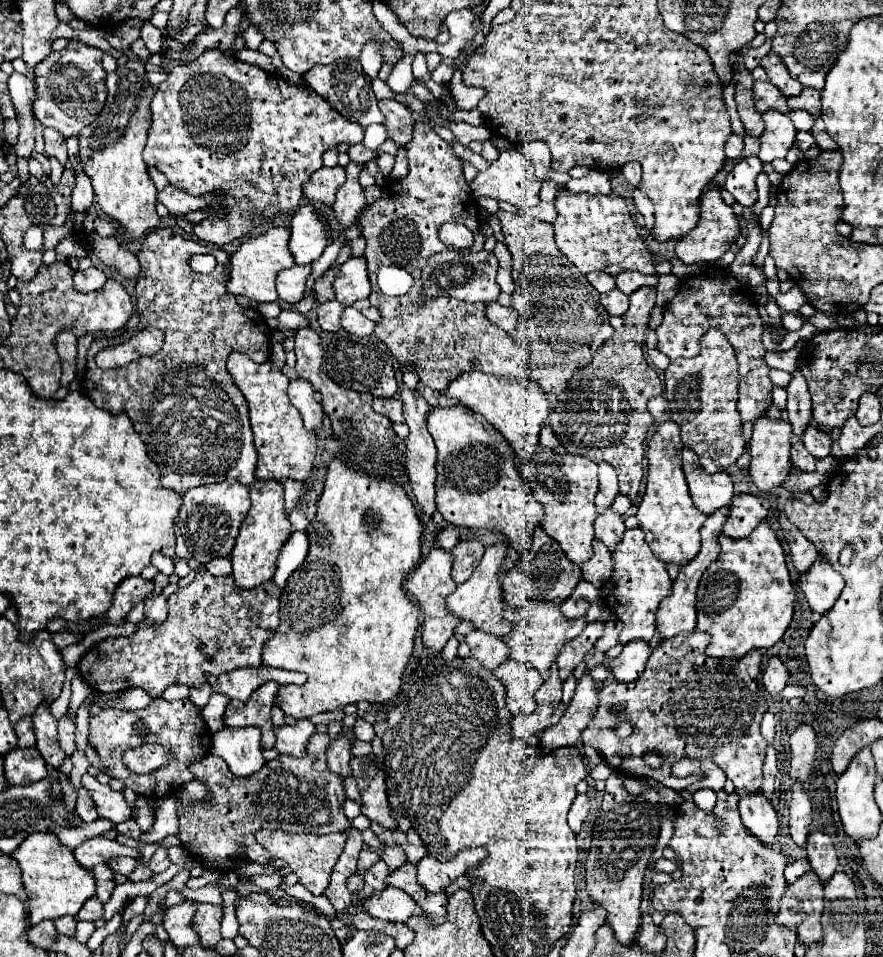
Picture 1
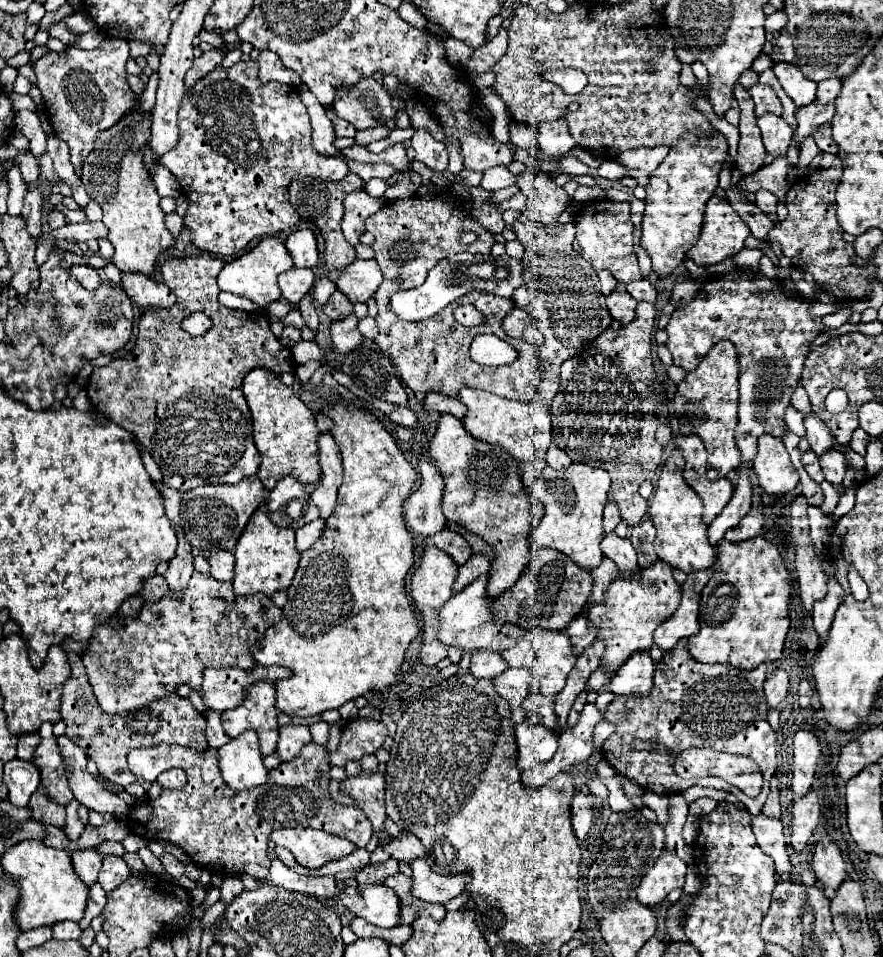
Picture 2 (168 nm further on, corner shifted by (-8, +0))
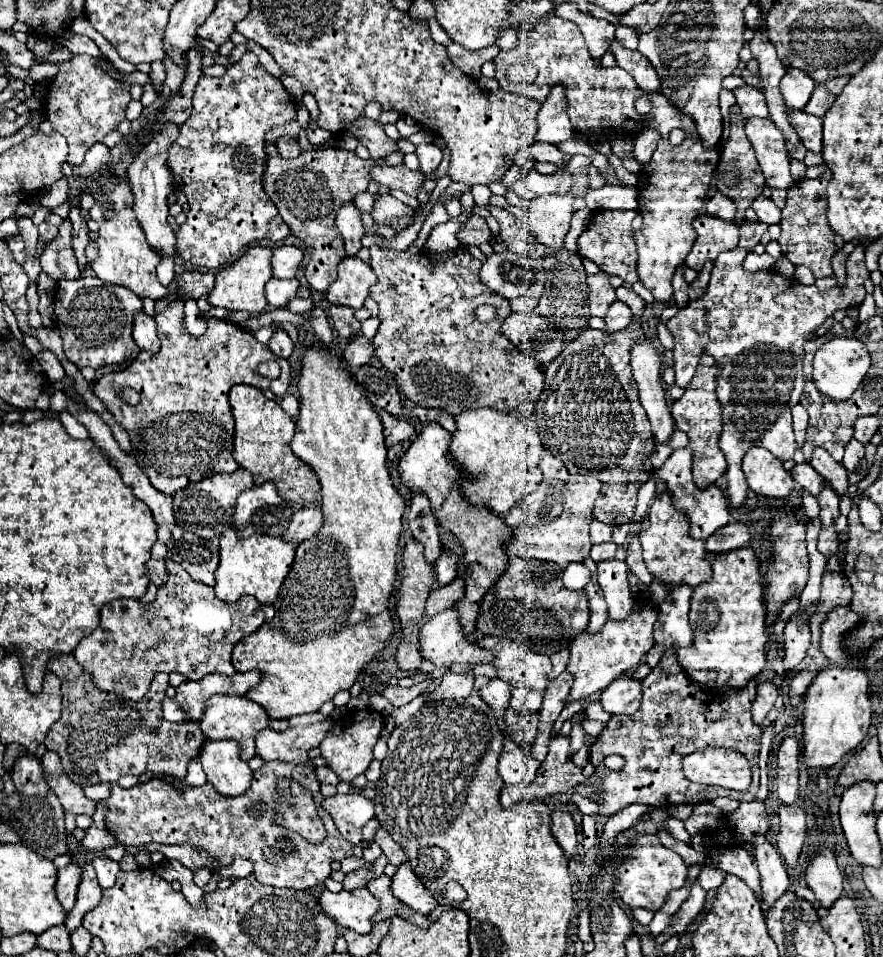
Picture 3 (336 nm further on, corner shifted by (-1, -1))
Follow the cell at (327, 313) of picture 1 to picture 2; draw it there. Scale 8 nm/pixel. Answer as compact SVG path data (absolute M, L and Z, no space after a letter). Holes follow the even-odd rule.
M350 313L348 317L342 317L342 319L332 321L332 327L330 327L332 343L334 343L334 347L340 353L348 353L348 351L356 349L362 343L364 337L356 329L356 325L358 325L358 317L354 313Z

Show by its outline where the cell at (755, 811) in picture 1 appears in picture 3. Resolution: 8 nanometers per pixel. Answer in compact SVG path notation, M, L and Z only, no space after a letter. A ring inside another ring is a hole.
M765 836L755 838L755 864L761 876L761 900L765 910L773 908L789 886L789 874L781 854Z

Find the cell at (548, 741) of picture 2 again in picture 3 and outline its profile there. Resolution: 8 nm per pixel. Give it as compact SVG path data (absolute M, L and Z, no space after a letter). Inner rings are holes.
M505 738L503 752L499 756L499 776L505 784L531 782L539 770L539 762L525 754L525 748L513 744L511 738Z

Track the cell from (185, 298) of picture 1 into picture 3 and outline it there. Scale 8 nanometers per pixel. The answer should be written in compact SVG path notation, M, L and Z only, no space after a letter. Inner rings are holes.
M185 272L177 282L177 288L183 294L155 316L161 336L161 352L157 358L141 352L125 370L103 374L95 384L95 394L127 430L131 452L139 468L147 474L153 488L169 496L191 482L209 478L209 474L233 472L239 468L231 454L233 414L227 402L233 384L271 390L279 398L285 396L289 386L289 362L275 356L267 346L261 346L253 334L241 326L209 318L203 336L195 338L183 330L183 302L187 298L209 294L213 290L213 280L215 278L209 272ZM267 360L275 360L281 366L281 376L277 380L255 374L253 368ZM121 386L135 388L141 394L139 406L129 406L117 396L115 390Z

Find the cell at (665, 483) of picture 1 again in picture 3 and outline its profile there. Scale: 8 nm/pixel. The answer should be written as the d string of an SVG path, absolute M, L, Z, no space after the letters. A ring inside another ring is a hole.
M669 492L657 496L649 508L649 528L645 528L639 536L641 548L643 548L643 560L647 570L657 578L661 584L665 584L669 590L687 584L691 588L697 588L699 584L705 584L711 580L709 562L705 558L705 542L697 542L689 538L689 528L685 526L685 518L673 510L673 502L669 502Z

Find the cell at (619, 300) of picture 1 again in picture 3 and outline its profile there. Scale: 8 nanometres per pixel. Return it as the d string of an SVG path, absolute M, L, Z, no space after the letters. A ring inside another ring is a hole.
M613 302L613 306L605 314L605 334L615 334L619 330L625 330L627 324L631 322L631 310L623 302Z

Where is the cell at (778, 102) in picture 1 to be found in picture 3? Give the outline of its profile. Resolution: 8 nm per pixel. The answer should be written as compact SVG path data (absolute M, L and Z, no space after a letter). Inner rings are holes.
M743 86L743 88L735 88L733 96L737 100L737 106L741 108L743 118L751 118L751 116L759 116L759 118L767 118L769 110L767 110L767 102L761 90L753 88L753 86Z

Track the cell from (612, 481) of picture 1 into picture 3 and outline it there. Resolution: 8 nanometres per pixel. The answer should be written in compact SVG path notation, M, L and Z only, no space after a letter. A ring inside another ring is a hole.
M593 520L589 534L591 534L591 544L605 544L605 542L611 542L613 540L611 538L613 536L613 526L603 524L599 520Z

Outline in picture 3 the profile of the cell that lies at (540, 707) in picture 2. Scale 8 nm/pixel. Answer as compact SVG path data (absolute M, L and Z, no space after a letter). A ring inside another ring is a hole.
M509 708L505 712L505 722L507 722L507 730L505 736L509 736L513 742L517 744L531 744L535 734L537 734L537 722L539 716L537 714L513 714Z

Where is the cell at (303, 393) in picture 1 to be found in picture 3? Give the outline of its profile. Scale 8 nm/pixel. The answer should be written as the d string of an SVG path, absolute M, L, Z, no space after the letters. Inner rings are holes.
M319 506L299 508L299 510L295 510L295 514L281 538L289 544L299 546L303 540L313 536L321 526L323 526L323 514L321 514Z

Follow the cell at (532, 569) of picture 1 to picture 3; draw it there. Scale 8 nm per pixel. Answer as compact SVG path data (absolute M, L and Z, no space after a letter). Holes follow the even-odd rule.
M509 558L507 570L481 600L477 630L483 636L501 636L551 656L577 638L589 622L589 604L583 590L567 590L561 582L563 568L553 562Z

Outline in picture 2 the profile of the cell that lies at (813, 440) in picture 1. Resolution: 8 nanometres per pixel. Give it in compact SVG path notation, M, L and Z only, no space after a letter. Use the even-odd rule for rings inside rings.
M828 449L824 455L820 455L820 465L822 465L826 481L834 485L842 483L844 473L846 473L846 461L838 449Z

